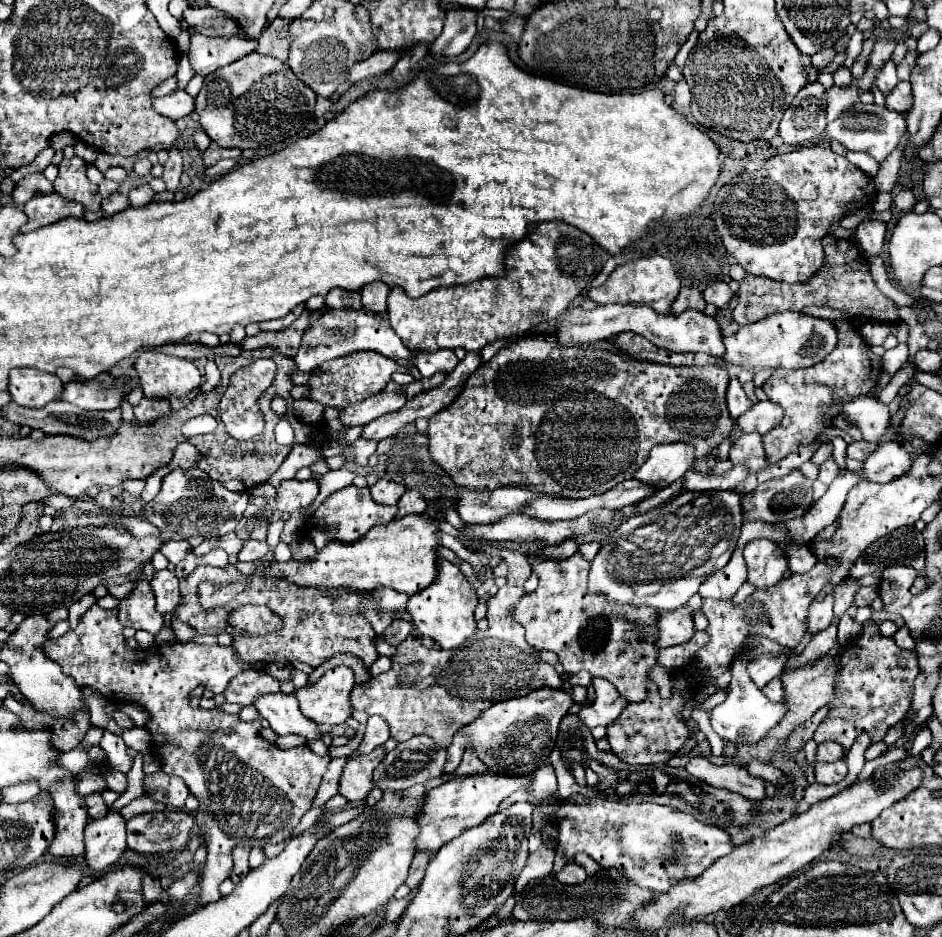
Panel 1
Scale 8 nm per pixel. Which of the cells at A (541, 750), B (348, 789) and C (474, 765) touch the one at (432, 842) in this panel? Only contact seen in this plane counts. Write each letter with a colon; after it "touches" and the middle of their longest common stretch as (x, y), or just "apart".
A: touches (510, 774)
B: apart
C: touches (465, 776)

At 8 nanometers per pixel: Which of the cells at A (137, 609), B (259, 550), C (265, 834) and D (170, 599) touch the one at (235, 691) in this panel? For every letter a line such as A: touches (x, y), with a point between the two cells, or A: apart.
A: apart
B: apart
C: touches (237, 675)
D: apart

